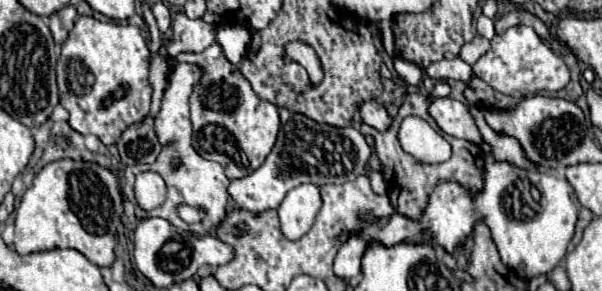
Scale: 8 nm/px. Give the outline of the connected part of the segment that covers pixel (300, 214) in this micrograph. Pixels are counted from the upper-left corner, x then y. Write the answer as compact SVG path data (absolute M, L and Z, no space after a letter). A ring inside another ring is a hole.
M300 184L286 194L278 208L280 228L288 240L300 240L314 224L322 208L320 190L314 184Z

